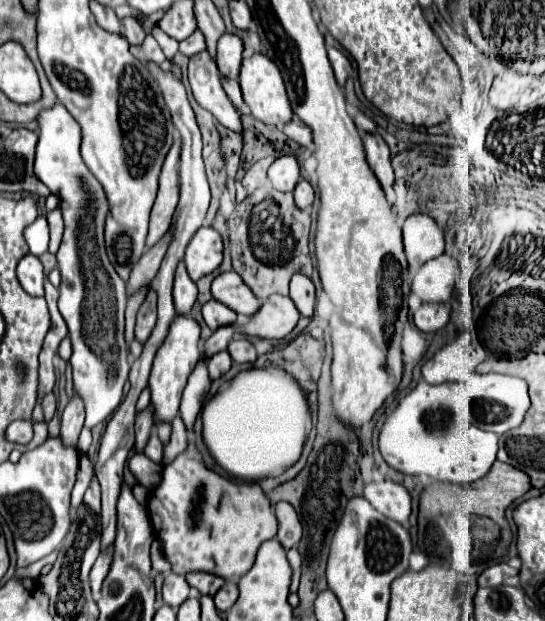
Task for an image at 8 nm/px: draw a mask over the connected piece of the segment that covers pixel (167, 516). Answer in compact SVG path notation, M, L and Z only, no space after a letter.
M201 355L181 399L181 419L189 431L189 447L165 465L163 479L149 497L149 517L175 573L207 571L223 579L235 579L253 567L259 545L277 535L277 519L257 483L233 485L203 465L203 457L195 447L193 423L207 399L209 385L207 361L205 355Z

